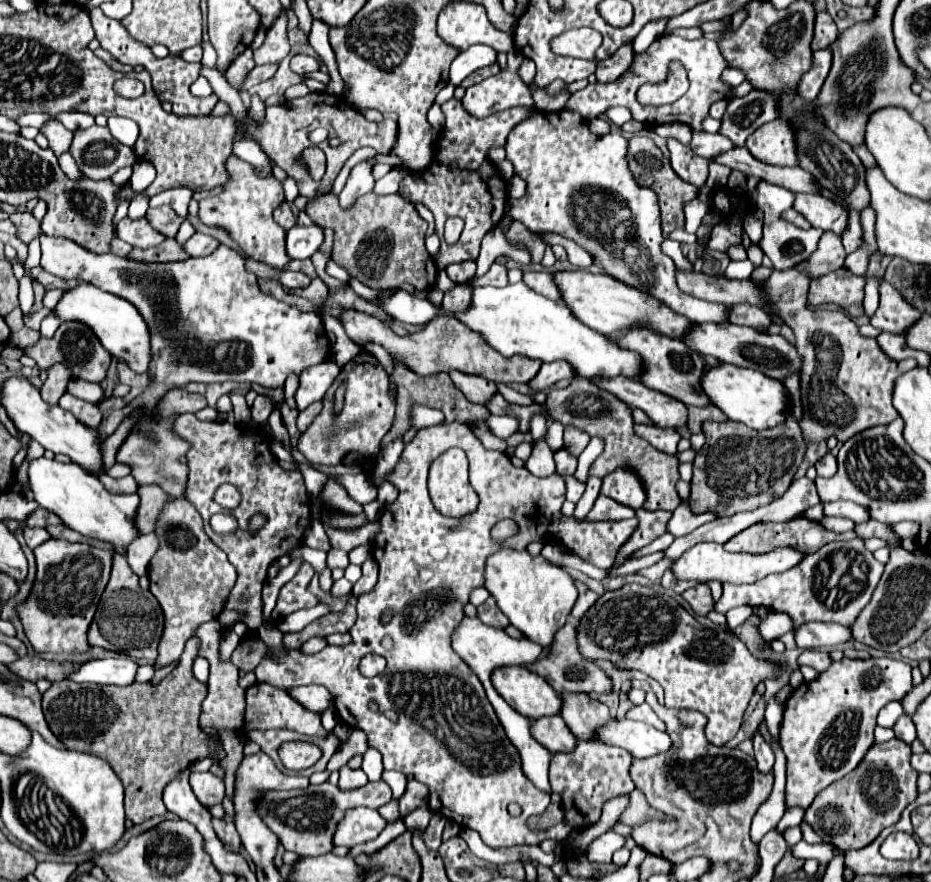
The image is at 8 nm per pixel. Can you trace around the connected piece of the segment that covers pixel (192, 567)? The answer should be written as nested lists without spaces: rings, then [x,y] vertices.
[[[174,500],[166,506],[164,514],[158,518],[156,534],[160,538],[160,550],[150,560],[148,578],[150,592],[160,602],[166,618],[166,628],[158,646],[160,656],[156,660],[156,668],[162,668],[180,658],[186,642],[196,634],[200,624],[220,616],[224,602],[236,584],[236,570],[226,554],[208,540],[202,518],[186,500]]]

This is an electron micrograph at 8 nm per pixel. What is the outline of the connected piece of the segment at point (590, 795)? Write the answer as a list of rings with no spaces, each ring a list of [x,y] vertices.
[[[582,742],[570,754],[554,754],[550,764],[550,784],[552,792],[562,796],[564,824],[574,830],[594,826],[600,818],[602,804],[620,794],[630,793],[635,785],[630,778],[632,755],[618,746],[608,746],[602,742]]]

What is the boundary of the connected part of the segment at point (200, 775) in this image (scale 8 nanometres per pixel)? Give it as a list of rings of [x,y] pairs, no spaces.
[[[194,772],[190,774],[190,786],[204,808],[222,804],[224,800],[224,780],[212,772]]]

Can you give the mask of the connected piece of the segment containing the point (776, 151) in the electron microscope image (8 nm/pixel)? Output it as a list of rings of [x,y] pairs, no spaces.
[[[776,118],[772,122],[762,124],[748,140],[746,148],[750,154],[766,164],[774,166],[796,166],[798,152],[796,152],[796,132],[794,124],[786,118]]]

